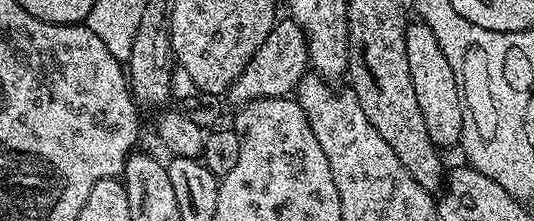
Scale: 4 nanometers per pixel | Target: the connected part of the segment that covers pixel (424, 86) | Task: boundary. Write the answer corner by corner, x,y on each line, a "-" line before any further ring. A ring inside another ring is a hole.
423,22
410,23
405,30
405,41
407,42
407,66
411,66
411,78
415,86
415,98
419,101
419,110
423,110
423,122
427,122
427,134
431,142
438,146
444,144
462,143
467,123
467,113
465,111
465,101
461,95
461,85
439,42
435,42
435,34
429,26

